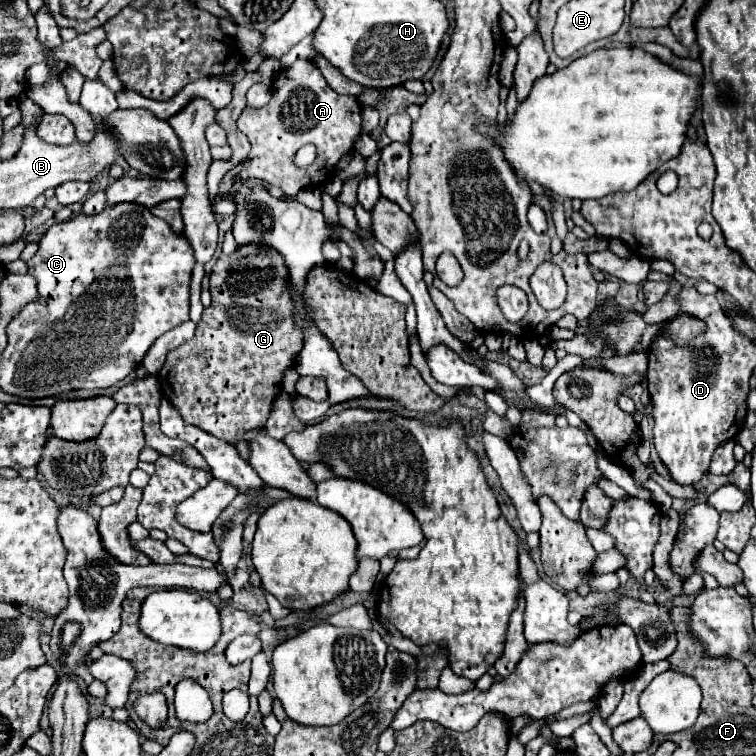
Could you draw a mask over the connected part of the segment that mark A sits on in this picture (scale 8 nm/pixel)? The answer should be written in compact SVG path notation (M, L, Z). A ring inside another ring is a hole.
M297 60L291 68L281 70L277 80L273 82L271 92L273 92L273 96L271 96L267 106L263 106L259 110L245 108L241 112L241 116L237 118L237 128L243 134L247 134L249 142L251 142L251 152L249 152L251 166L247 168L247 172L241 172L239 176L261 178L273 186L279 186L287 196L295 198L295 194L299 190L303 190L307 186L323 184L325 180L329 180L333 176L335 164L341 160L343 154L349 152L355 138L361 134L361 106L359 106L355 96L341 96L335 90L331 90L329 84L325 82L325 78L321 76L319 68L309 60ZM305 144L317 146L317 160L307 168L295 168L293 156Z

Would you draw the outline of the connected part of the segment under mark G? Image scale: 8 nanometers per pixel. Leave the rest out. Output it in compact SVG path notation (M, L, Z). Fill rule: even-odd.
M255 244L239 246L231 256L221 256L211 272L213 302L203 310L193 340L171 350L159 372L163 394L169 396L183 420L227 442L265 426L271 402L281 390L279 384L283 380L283 370L297 364L303 348L304 334L294 323L293 300L291 292L287 290L285 266L281 264L285 262L273 248Z

